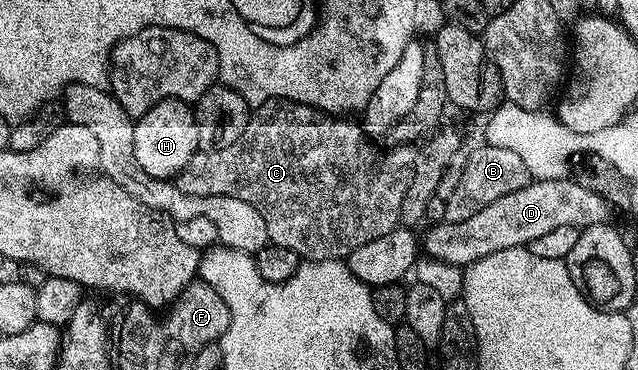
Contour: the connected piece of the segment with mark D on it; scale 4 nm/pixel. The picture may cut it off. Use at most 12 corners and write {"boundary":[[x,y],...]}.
{"boundary":[[572,177],[530,180],[423,250],[468,268],[555,228],[606,225],[611,205]]}

